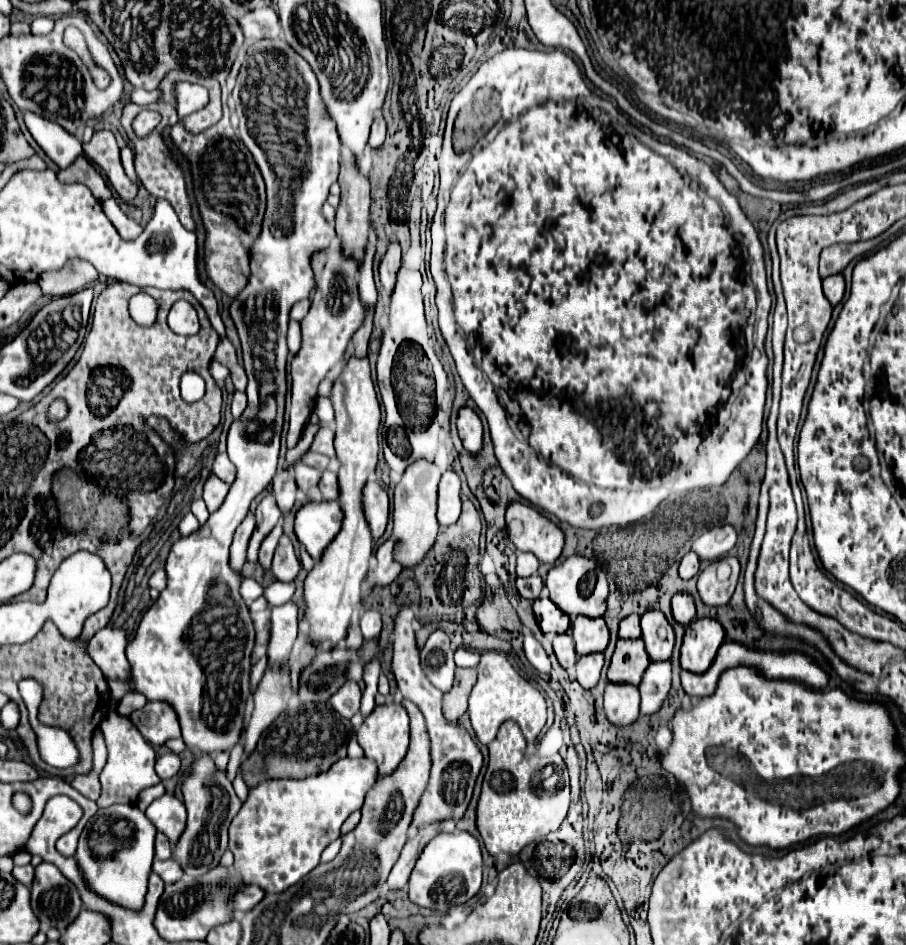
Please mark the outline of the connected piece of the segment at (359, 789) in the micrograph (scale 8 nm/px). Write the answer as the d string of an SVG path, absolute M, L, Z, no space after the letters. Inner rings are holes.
M342 758L328 772L310 776L304 780L264 780L256 788L250 788L246 802L230 824L230 850L234 854L234 868L246 884L256 884L266 894L280 894L298 884L320 862L322 850L340 838L340 826L358 808L362 808L364 796L376 782L376 764L370 758Z

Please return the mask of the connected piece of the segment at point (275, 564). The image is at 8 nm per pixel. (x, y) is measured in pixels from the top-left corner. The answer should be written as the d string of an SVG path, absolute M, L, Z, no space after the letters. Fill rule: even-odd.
M282 544L276 548L274 552L274 560L272 560L272 574L276 580L280 582L290 582L296 578L298 570L300 570L300 562L296 558L294 548L282 548Z

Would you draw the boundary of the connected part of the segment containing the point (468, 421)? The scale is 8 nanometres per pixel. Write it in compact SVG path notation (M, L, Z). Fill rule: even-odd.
M462 408L458 412L458 434L464 444L464 448L470 454L476 454L482 450L482 438L484 438L484 426L478 418L478 414L470 408Z

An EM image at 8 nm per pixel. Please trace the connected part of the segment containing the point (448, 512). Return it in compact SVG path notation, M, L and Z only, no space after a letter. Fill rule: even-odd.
M448 470L438 488L438 522L454 524L460 514L460 478Z

